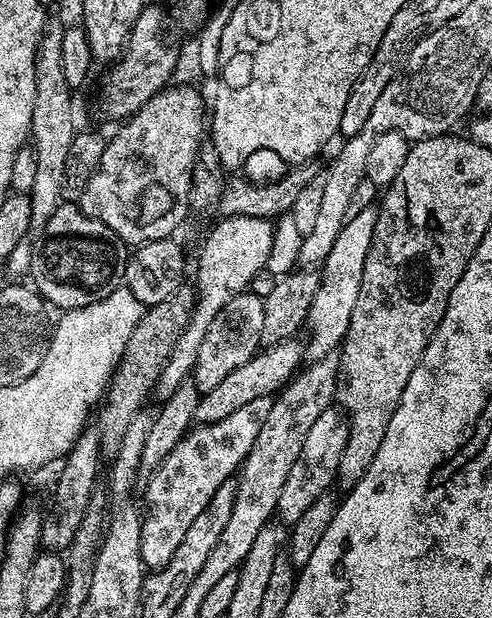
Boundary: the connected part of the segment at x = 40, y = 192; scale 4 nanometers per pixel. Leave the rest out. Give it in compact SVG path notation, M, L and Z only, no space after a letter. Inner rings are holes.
M56 28L42 35L36 52L36 100L32 104L32 124L29 141L36 156L36 180L29 192L32 208L31 231L37 232L48 224L48 216L56 212L63 201L64 164L68 160L68 148L76 133L74 126L74 102L70 99L72 88L64 80L64 70L60 68L60 40L62 30Z

